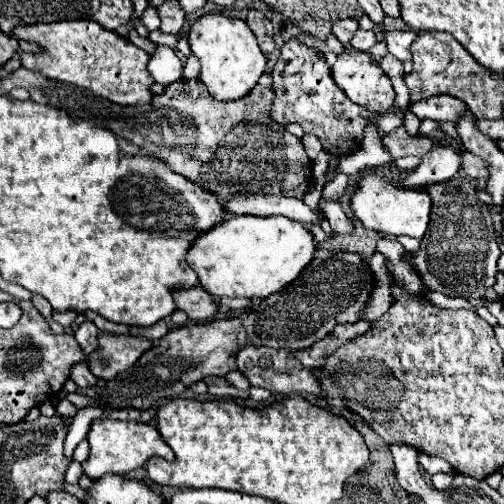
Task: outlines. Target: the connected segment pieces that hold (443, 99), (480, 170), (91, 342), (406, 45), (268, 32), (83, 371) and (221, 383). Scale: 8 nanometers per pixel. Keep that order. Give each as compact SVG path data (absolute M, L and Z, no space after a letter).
M436 95L436 97L414 103L410 111L414 115L418 115L420 119L436 119L436 121L452 121L452 123L456 123L456 117L460 117L460 113L466 113L468 107L456 97Z
M468 151L462 153L462 171L464 171L464 175L470 177L470 179L486 179L486 177L488 177L486 163L480 161L480 157L474 157L474 155L468 153Z
M84 321L78 329L76 329L76 341L80 343L82 351L86 355L90 355L98 343L96 343L96 337L98 337L98 327L92 323L92 321Z
M388 31L386 33L388 51L400 61L410 61L412 59L410 45L416 37L418 37L418 33L414 33L414 31Z
M250 11L248 13L248 19L246 23L250 25L250 29L256 33L256 39L258 39L258 45L262 49L264 55L270 55L274 49L276 49L276 43L272 39L272 23L264 17L264 13L260 11Z
M84 361L72 365L72 369L70 369L70 379L72 379L78 387L96 385L96 377L90 373L90 369L88 369L88 365L86 365Z
M208 377L204 379L208 385L208 393L214 397L232 397L232 399L248 399L248 391L240 391L232 387L224 377Z

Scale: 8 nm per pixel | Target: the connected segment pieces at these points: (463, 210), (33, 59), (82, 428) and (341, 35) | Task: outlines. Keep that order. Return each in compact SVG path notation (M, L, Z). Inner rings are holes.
M450 179L450 181L428 185L426 191L432 197L430 225L428 225L428 233L420 241L420 249L416 253L410 253L410 263L414 265L414 269L420 271L424 287L432 291L440 291L452 297L466 297L466 299L484 297L486 289L492 287L496 281L500 247L494 239L494 227L492 227L488 207L476 197L476 183L470 179Z
M60 21L48 25L26 25L14 29L12 35L26 41L36 41L38 45L44 47L44 53L40 55L20 53L20 57L22 57L22 67L40 71L48 79L84 87L94 95L104 95L104 99L118 105L142 105L154 97L154 93L150 91L154 81L146 67L148 55L136 45L132 45L126 37L108 31L94 21ZM120 71L126 73L122 73L120 77Z
M90 405L90 407L80 409L80 411L74 415L72 425L70 425L70 431L68 431L68 435L66 435L66 443L64 443L64 453L66 453L66 457L72 457L72 451L74 451L76 445L88 435L88 429L90 429L92 421L102 417L102 411L104 411L104 407L100 407L100 405Z
M340 19L340 21L336 21L336 25L332 27L332 33L338 37L338 41L340 41L342 45L348 45L356 31L358 31L358 21L356 21L356 19Z

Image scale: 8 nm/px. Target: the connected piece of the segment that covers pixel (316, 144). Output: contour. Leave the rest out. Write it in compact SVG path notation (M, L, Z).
M304 135L304 145L306 145L306 153L310 159L314 159L320 151L322 151L322 145L320 145L320 139L312 137L312 135Z

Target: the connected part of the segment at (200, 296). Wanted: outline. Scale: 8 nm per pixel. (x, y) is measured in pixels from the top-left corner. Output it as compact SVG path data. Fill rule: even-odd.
M194 287L194 289L178 289L172 293L178 309L186 311L186 315L192 321L206 321L216 317L218 307L214 303L214 297L206 293L206 289Z

